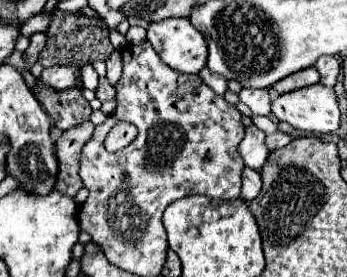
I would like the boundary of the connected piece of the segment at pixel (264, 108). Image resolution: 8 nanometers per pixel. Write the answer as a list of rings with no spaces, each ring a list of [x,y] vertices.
[[[245,87],[239,93],[241,103],[245,103],[255,115],[269,115],[271,113],[271,95],[267,89],[257,87]]]

